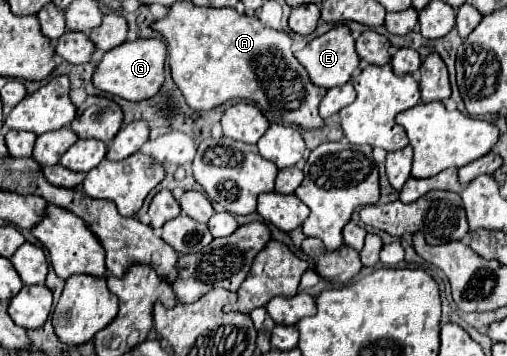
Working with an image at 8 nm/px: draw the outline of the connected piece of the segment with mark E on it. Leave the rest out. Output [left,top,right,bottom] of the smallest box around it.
[296,25,360,89]

